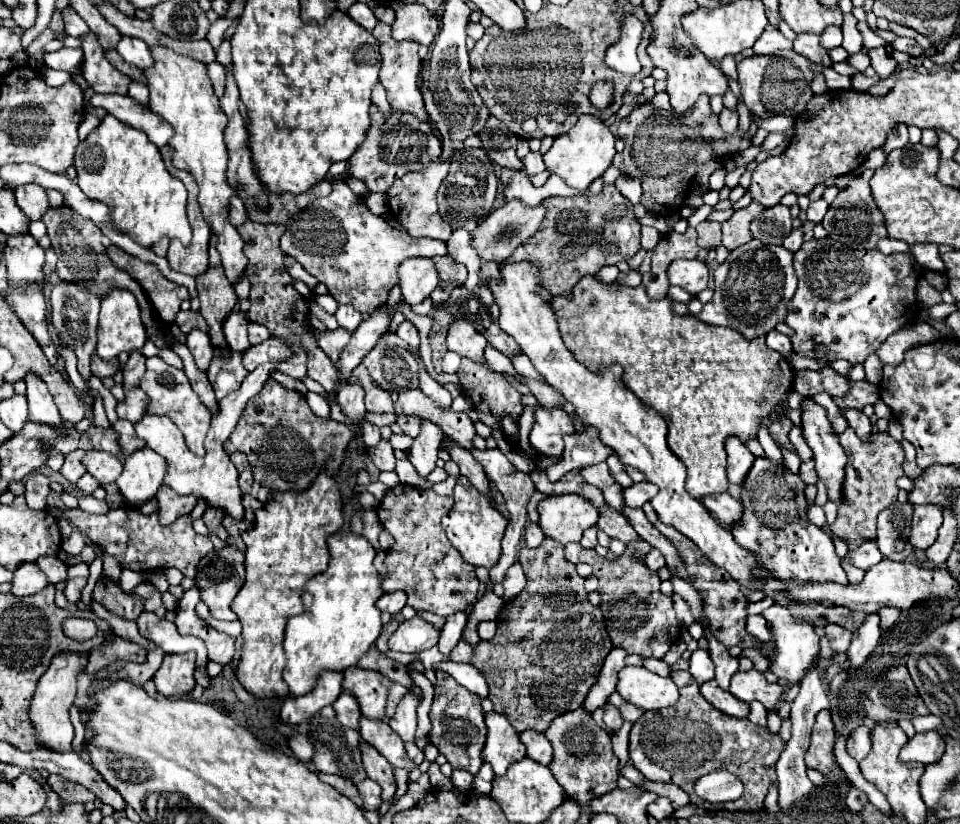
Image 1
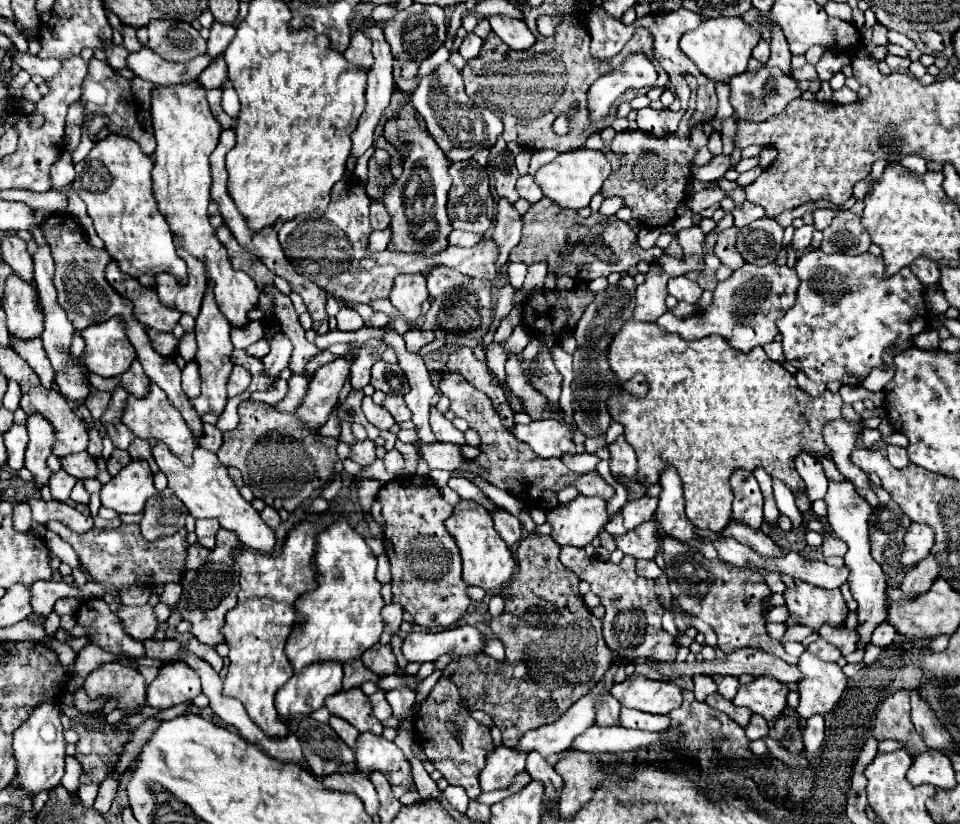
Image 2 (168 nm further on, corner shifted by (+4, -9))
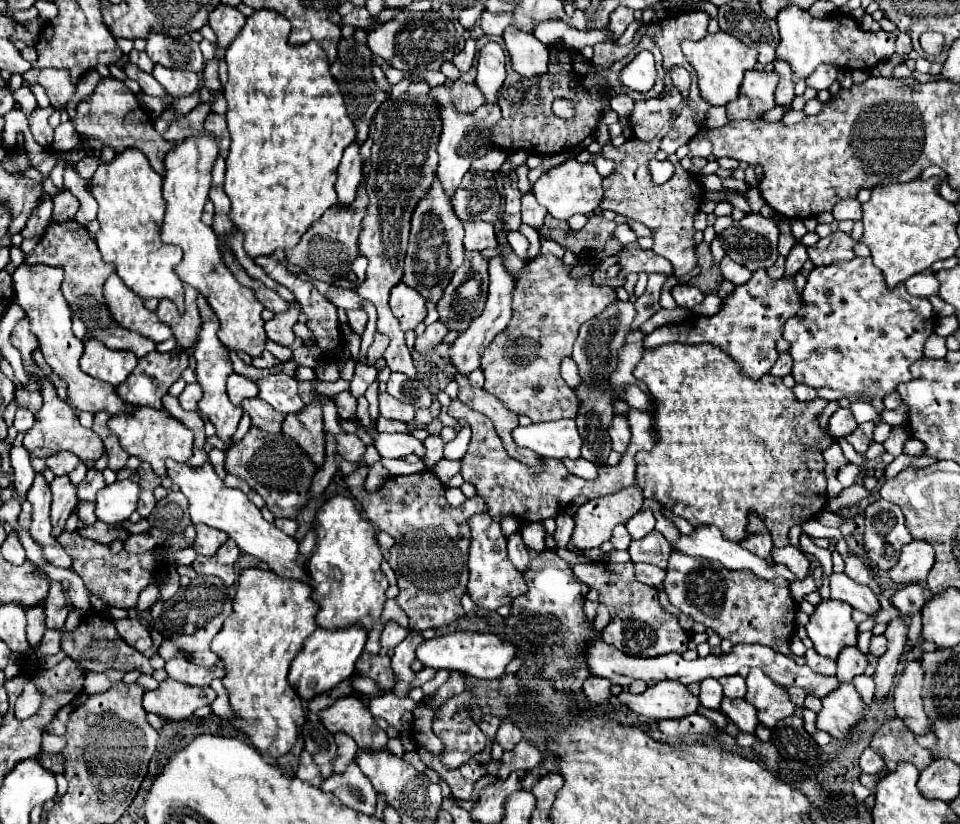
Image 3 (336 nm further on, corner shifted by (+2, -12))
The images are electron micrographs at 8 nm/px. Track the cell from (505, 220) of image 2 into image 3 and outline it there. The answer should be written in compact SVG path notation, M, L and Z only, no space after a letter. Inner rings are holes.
M496 256L490 260L488 264L488 272L490 272L490 286L488 286L488 300L486 306L482 310L482 314L478 318L472 320L472 324L468 326L466 332L462 332L458 336L458 340L450 346L450 358L452 364L456 366L458 372L462 374L470 374L472 370L476 370L480 366L480 354L482 350L486 350L486 346L508 326L508 322L512 320L512 290L514 290L514 280L512 276L506 272L502 256Z

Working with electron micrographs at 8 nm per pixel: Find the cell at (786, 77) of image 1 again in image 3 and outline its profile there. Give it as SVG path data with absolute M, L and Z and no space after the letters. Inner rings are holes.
M746 70L740 94L734 102L728 102L726 112L730 120L760 120L768 110L776 106L774 92L778 86L778 74L774 70Z

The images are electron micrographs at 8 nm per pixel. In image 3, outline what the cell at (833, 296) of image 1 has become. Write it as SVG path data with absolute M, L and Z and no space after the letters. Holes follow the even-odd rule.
M852 258L846 262L816 266L804 286L802 306L804 308L800 308L800 312L792 316L784 326L784 338L790 342L788 352L794 358L794 380L810 388L836 388L846 396L870 396L878 414L884 410L884 394L896 390L900 382L910 380L908 368L924 356L924 342L934 328L934 312L930 300L908 294L904 284L898 284L894 290L890 290L872 258Z

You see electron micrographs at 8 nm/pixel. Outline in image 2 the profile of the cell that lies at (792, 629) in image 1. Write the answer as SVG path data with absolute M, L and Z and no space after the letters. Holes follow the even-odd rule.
M804 651L798 669L804 673L800 685L800 703L796 707L800 717L828 715L840 701L846 689L846 675L836 663L824 663L816 655Z

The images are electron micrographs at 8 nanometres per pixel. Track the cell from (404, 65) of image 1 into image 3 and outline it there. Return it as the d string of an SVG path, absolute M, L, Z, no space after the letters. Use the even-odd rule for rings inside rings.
M438 176L432 182L432 188L426 192L424 198L420 198L418 206L412 212L412 230L410 230L410 242L404 258L404 276L402 282L416 288L426 300L438 302L442 296L442 290L448 286L452 274L464 260L464 226L458 220L458 216L452 210L450 198L446 198L446 192L438 180Z

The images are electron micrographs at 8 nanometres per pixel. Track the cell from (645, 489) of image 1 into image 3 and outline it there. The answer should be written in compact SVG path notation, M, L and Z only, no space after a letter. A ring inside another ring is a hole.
M640 510L638 514L634 514L626 522L626 528L628 528L628 532L630 532L630 536L634 540L644 538L646 534L650 534L654 530L654 514L652 514L652 510Z

